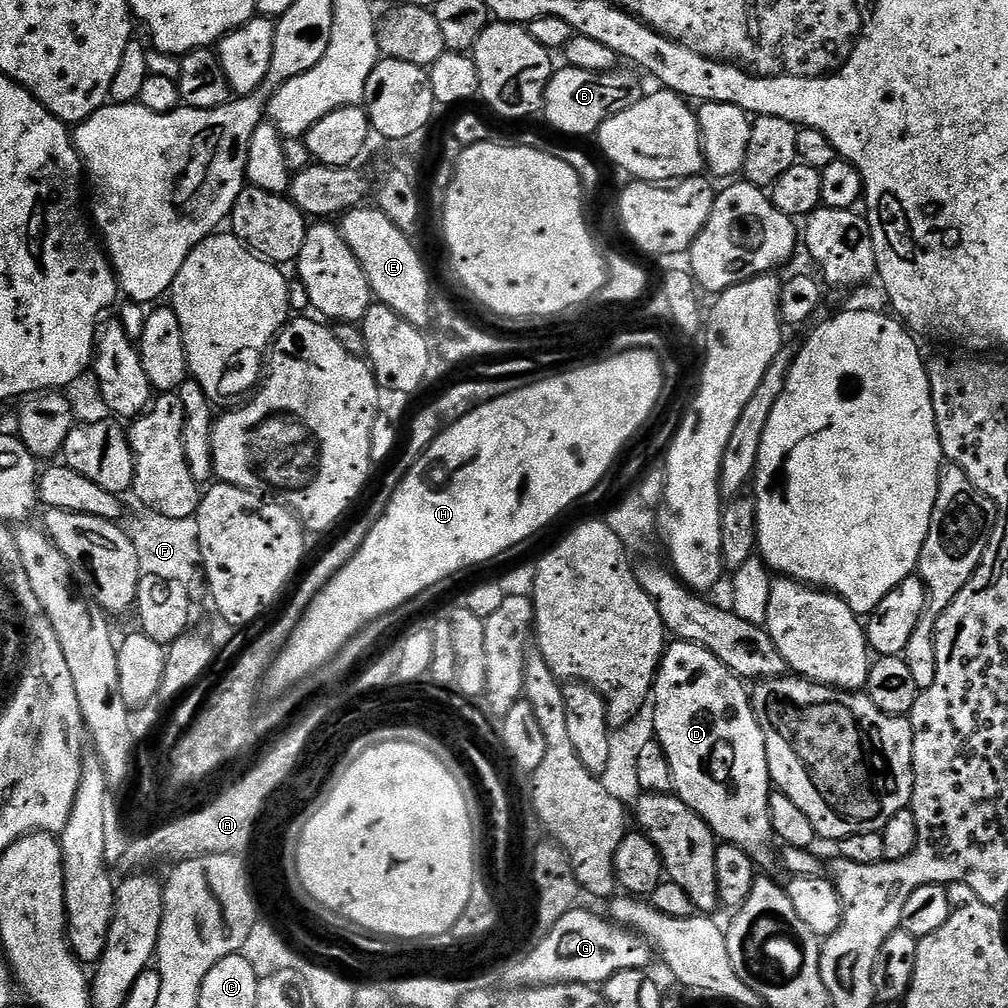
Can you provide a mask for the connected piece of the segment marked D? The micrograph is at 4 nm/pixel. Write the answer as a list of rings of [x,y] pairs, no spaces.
[[[676,640],[665,647],[664,655],[660,658],[650,693],[650,712],[651,708],[652,724],[656,727],[654,740],[662,746],[670,762],[675,795],[686,802],[690,810],[697,812],[723,843],[733,844],[748,853],[757,869],[768,870],[764,868],[772,868],[775,864],[777,867],[778,852],[772,849],[774,833],[768,813],[770,781],[766,746],[754,718],[750,692],[745,681],[735,676],[725,664],[718,662],[718,658],[710,654],[710,650],[697,644],[687,644],[684,640]]]

